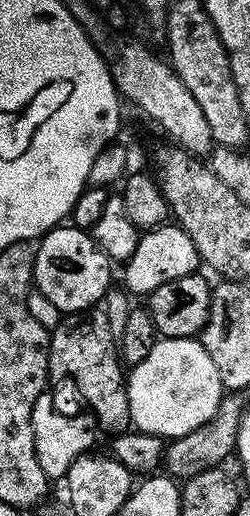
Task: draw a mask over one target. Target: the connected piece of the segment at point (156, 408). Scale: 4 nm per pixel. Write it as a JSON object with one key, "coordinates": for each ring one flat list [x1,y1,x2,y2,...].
{"coordinates":[[162,337,158,340,156,347,152,347,152,355,129,370,126,391,133,428,163,439,183,437,208,423,208,419,216,415,224,396,212,355,204,351,201,340,192,337]]}

